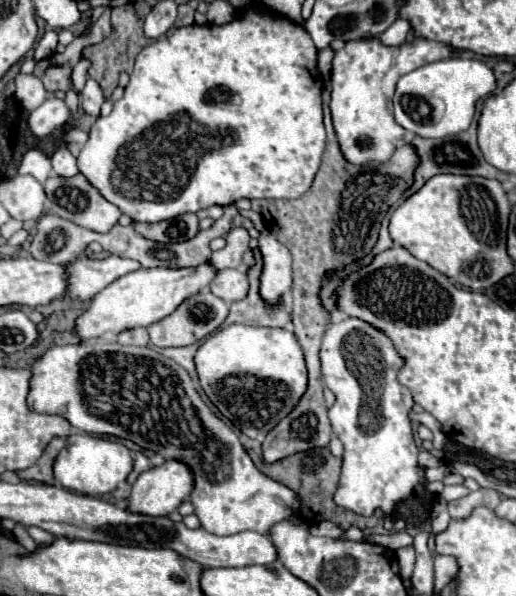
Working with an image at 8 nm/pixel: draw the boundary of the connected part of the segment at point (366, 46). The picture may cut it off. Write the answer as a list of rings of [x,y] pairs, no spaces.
[[[361,38],[349,40],[337,50],[331,70],[331,116],[343,156],[351,164],[387,162],[405,136],[405,128],[393,116],[393,94],[399,76],[453,54],[457,54],[455,48],[427,38],[415,38],[401,46],[385,46],[379,38]]]

